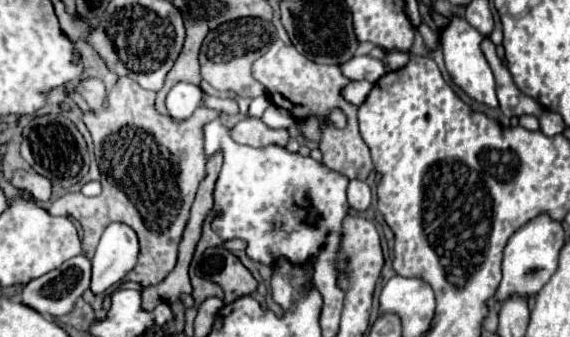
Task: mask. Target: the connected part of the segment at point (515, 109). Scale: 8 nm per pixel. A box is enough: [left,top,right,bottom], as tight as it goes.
[481,39,543,117]

